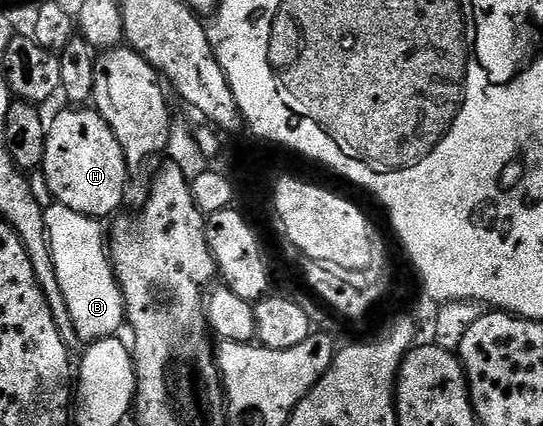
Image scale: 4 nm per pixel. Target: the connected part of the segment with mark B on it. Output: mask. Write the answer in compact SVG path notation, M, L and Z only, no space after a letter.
M55 201L50 205L43 210L45 229L49 235L56 279L66 300L75 335L84 345L115 336L126 323L127 306L122 286L109 258L106 230L95 217L86 216Z

